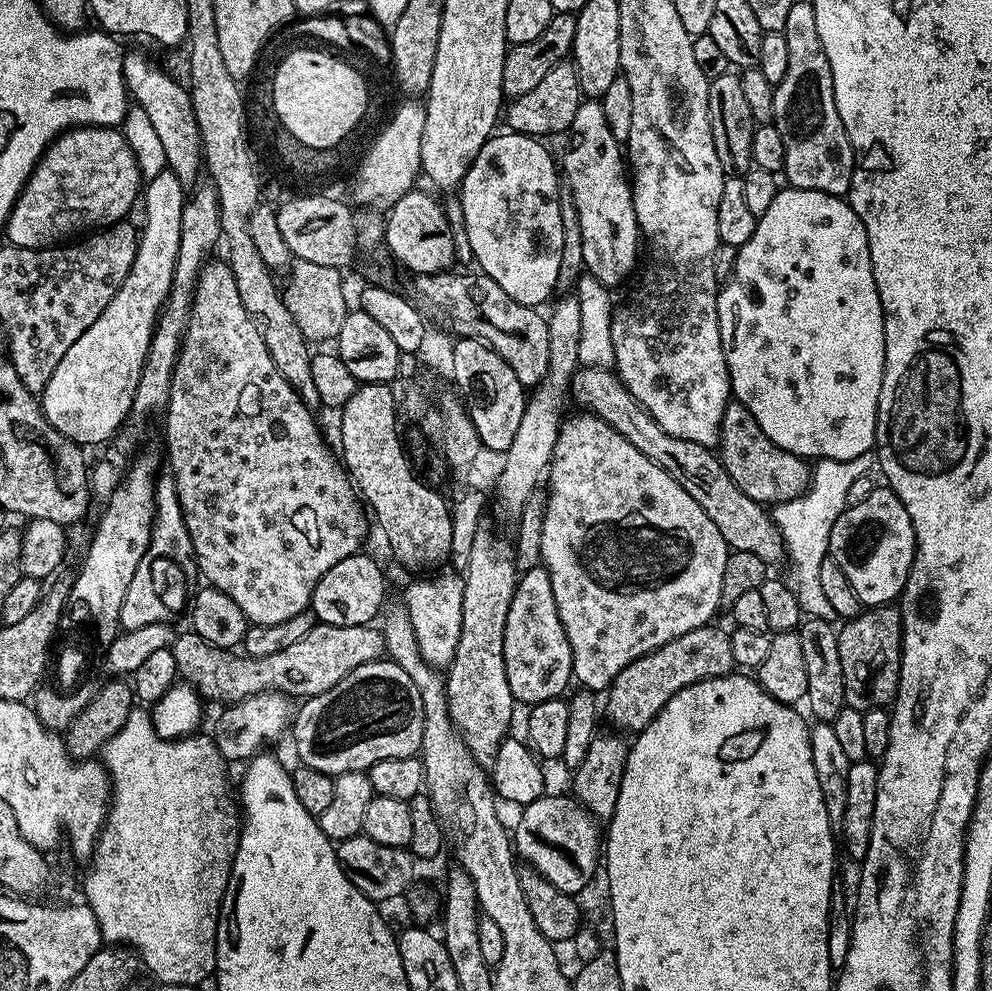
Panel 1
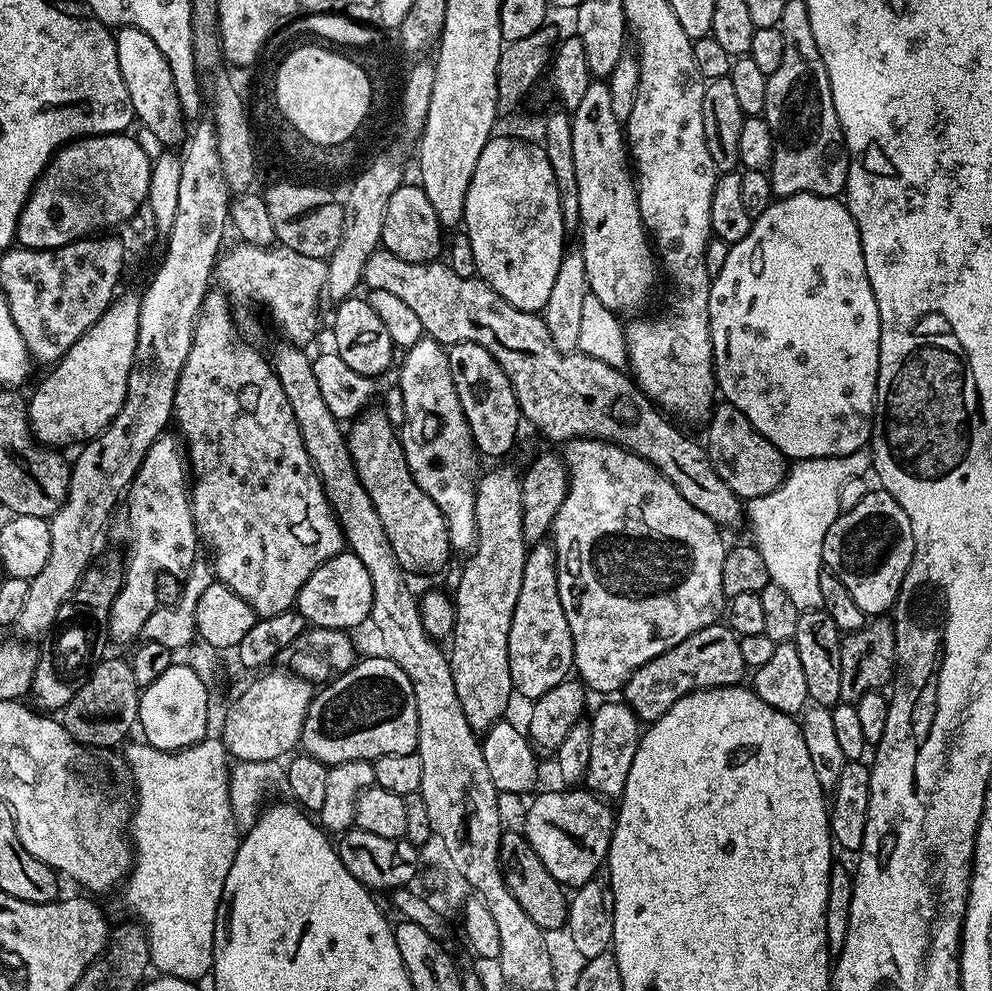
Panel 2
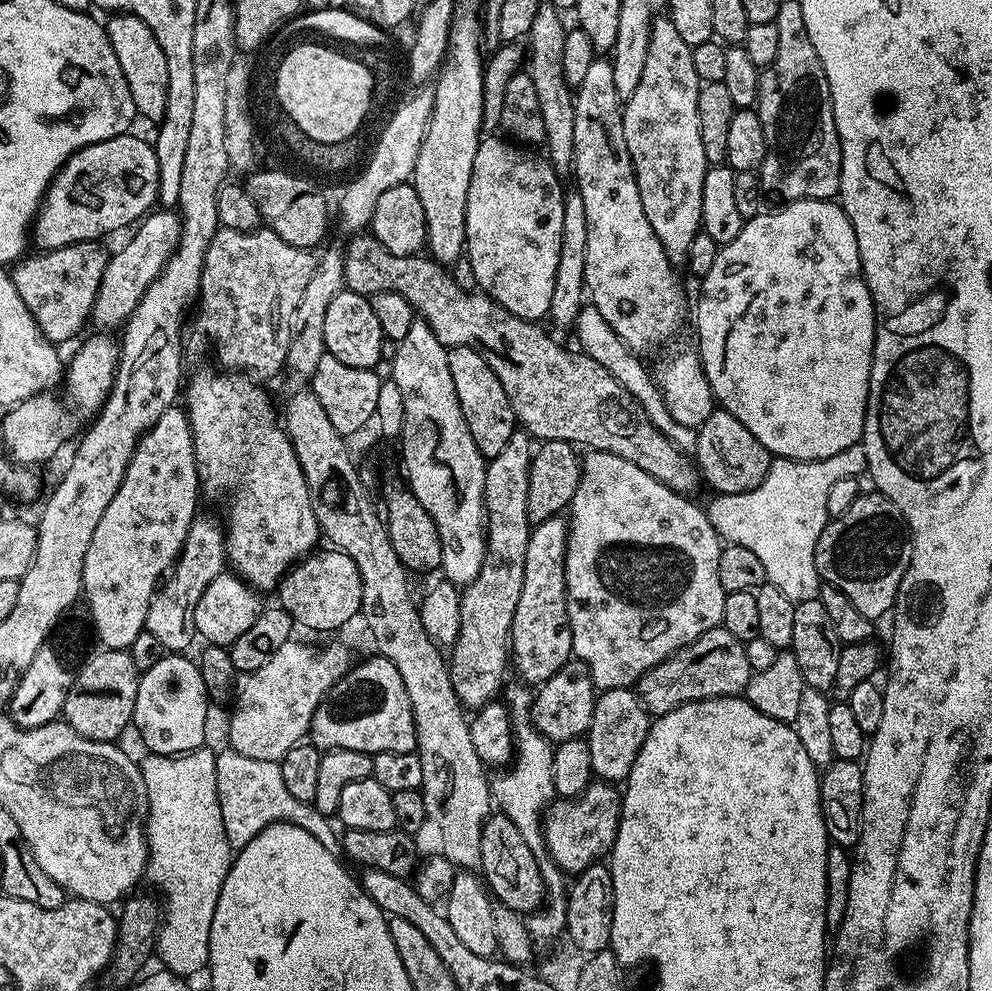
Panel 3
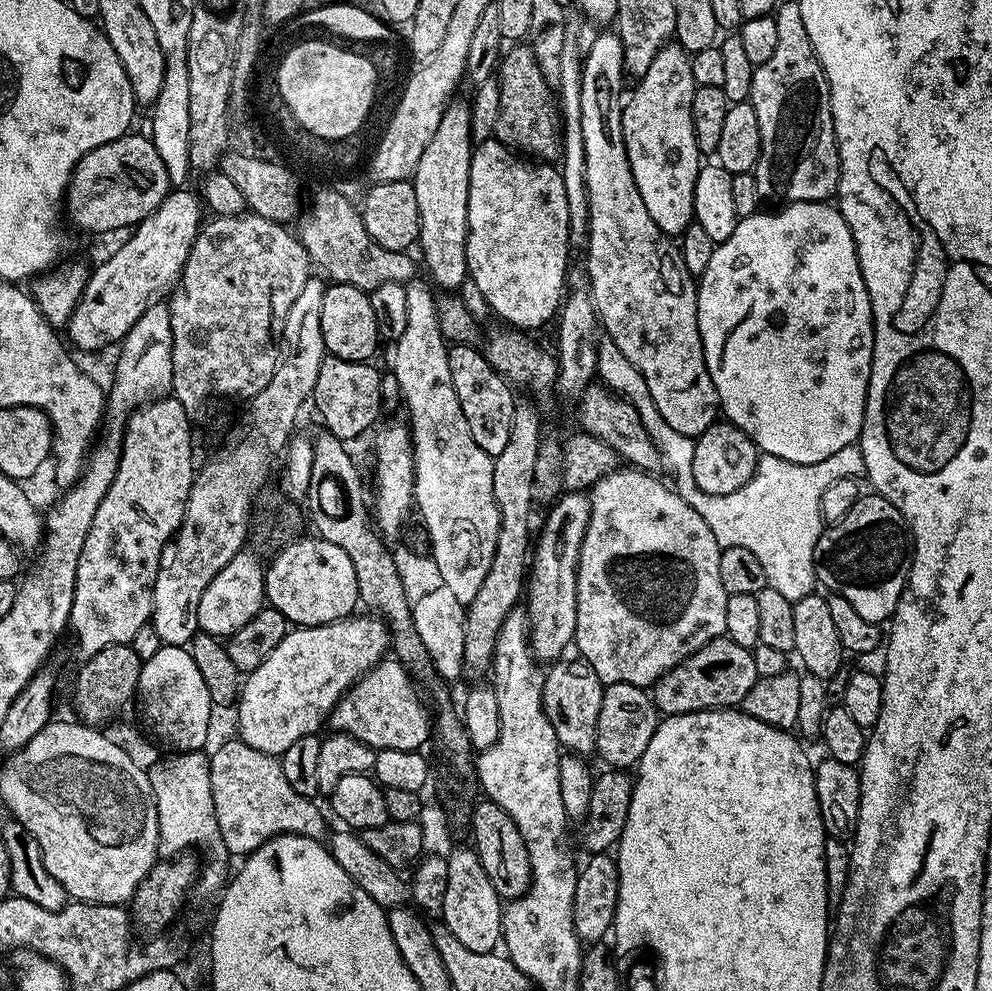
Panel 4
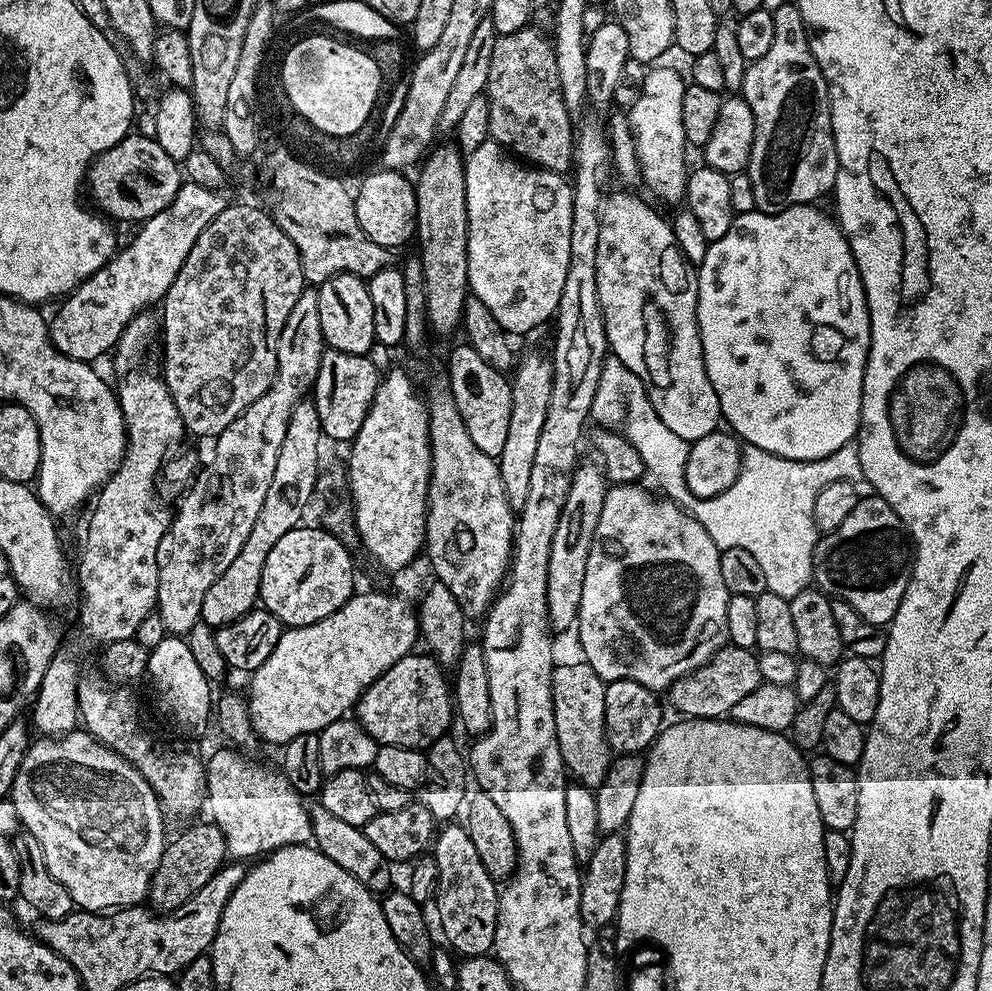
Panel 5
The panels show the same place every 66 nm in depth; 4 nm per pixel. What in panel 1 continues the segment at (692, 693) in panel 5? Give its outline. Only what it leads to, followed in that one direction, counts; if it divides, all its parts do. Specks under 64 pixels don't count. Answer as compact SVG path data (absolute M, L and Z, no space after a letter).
M705 626L695 628L670 642L666 642L661 648L655 648L653 652L647 652L639 656L626 670L622 670L614 678L614 682L606 690L608 696L608 708L606 704L606 716L617 724L617 729L639 734L686 686L694 682L702 682L710 678L727 676L736 668L734 653L730 650L730 635L720 628Z

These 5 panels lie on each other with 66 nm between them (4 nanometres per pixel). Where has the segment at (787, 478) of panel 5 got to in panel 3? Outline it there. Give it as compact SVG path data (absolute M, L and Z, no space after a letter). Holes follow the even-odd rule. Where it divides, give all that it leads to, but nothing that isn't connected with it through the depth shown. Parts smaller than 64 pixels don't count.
M591 304L583 305L574 325L575 332L583 347L581 348L583 353L601 363L606 370L610 371L610 374L614 374L618 378L618 382L621 382L622 386L626 386L627 390L634 394L635 400L646 410L647 417L654 426L657 426L659 432L666 434L684 452L693 453L697 444L696 429L682 426L674 420L670 410L666 407L665 399L662 398L660 388L655 384L655 379L651 376L649 369L647 372L644 368L645 363L618 338L613 327L606 322L606 318L603 318L602 314L599 314L596 307ZM863 443L821 460L776 458L766 478L762 478L754 490L729 496L713 495L713 500L706 504L708 520L721 541L746 546L746 550L752 551L762 561L767 583L778 586L778 590L782 590L793 604L815 600L819 597L822 583L816 569L816 547L830 519L826 510L830 489L838 478L863 477L867 467Z

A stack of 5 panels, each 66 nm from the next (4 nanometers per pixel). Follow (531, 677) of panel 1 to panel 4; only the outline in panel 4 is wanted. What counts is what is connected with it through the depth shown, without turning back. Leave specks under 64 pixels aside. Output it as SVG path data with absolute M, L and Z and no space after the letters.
M565 491L551 505L544 526L539 527L530 556L530 575L526 580L528 646L537 661L555 662L575 641L578 622L578 558L586 526L590 522L587 491Z

